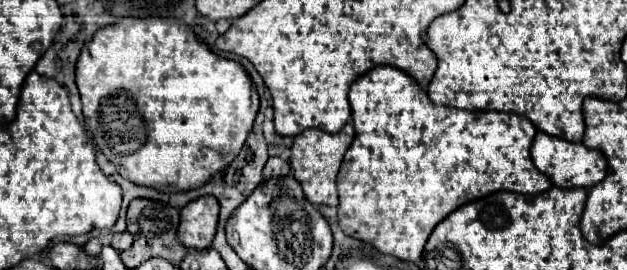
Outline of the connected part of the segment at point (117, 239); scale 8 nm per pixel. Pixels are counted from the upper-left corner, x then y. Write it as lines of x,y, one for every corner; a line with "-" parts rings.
121,232
121,234
113,234
113,240
111,240
111,246
115,248
115,250
127,250
127,248
131,248
131,244
133,244
133,236
129,234
129,232

